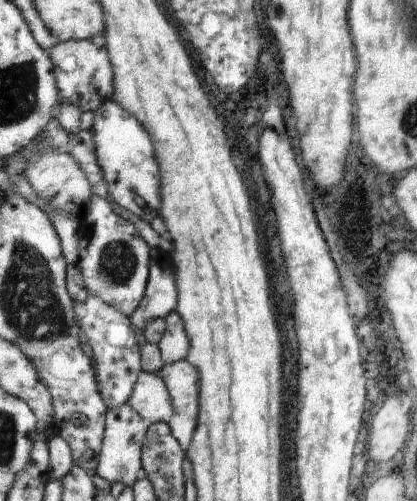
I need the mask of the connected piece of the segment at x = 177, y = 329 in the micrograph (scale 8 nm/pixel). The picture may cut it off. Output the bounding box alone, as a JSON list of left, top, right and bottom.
[157,311,190,364]

